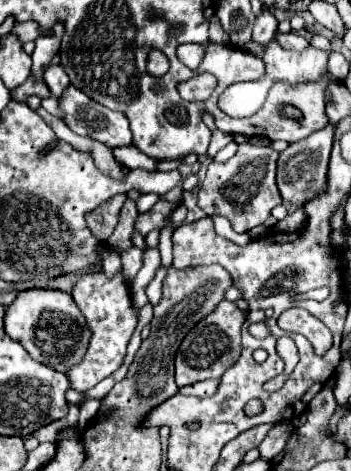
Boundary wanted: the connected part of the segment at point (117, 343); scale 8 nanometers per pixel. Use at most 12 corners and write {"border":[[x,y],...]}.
{"border":[[121,271],[83,273],[71,295],[91,329],[67,371],[87,391],[123,365],[139,323]]}

